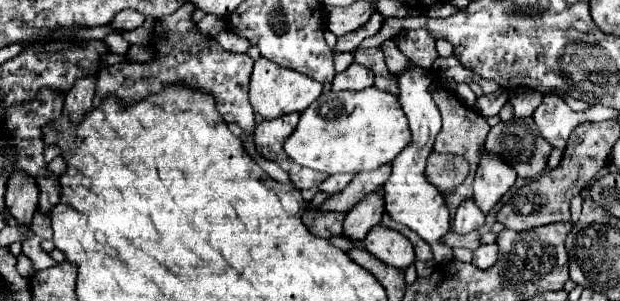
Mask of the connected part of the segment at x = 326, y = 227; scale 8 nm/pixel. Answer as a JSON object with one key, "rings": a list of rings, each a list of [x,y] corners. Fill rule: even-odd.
{"rings":[[[314,208],[304,212],[306,228],[312,234],[326,238],[326,240],[342,234],[342,218],[344,218],[344,214],[322,214],[322,218],[318,218],[318,214],[314,214]]]}

